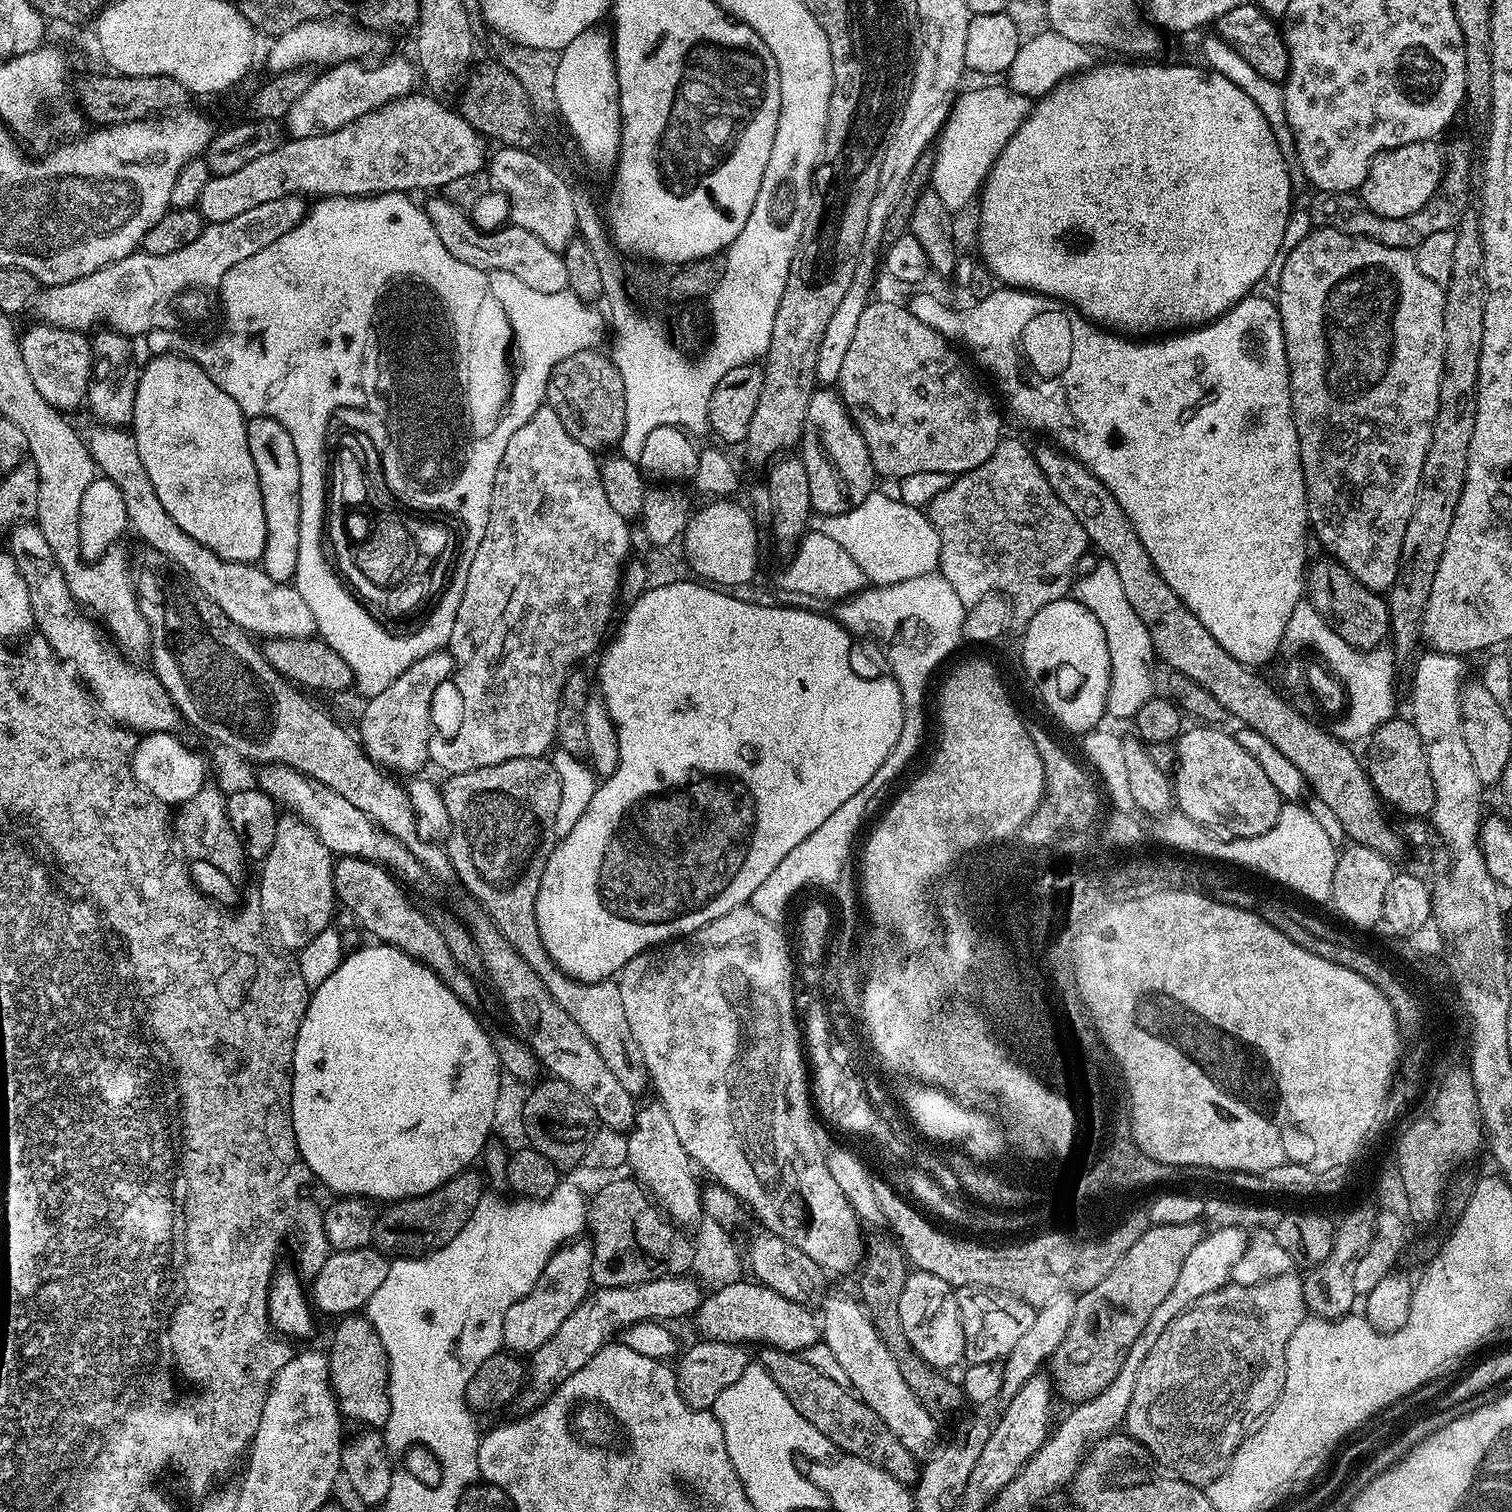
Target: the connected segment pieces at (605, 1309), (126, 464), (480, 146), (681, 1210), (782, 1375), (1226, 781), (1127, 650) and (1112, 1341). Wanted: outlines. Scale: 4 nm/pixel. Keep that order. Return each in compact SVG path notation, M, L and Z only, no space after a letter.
M668 1277L666 1279L654 1279L649 1283L636 1284L635 1287L601 1288L591 1291L584 1301L580 1303L570 1315L567 1316L562 1326L558 1328L536 1350L531 1353L528 1368L528 1379L524 1391L517 1397L516 1404L529 1412L541 1406L545 1400L555 1395L560 1385L578 1372L598 1352L598 1350L613 1337L612 1332L619 1333L630 1325L638 1324L644 1320L655 1320L660 1322L673 1322L676 1318L693 1315L703 1300L703 1291L697 1281L689 1277Z
M97 423L95 427L89 430L88 436L86 432L88 453L97 469L111 483L116 484L118 490L124 492L124 500L129 506L128 522L131 531L136 531L147 547L166 554L177 569L185 568L180 570L186 573L187 579L199 586L245 632L257 637L260 635L260 638L290 640L306 640L316 632L310 606L306 606L302 594L298 594L291 583L276 583L274 578L264 572L263 567L256 564L224 559L214 549L190 538L190 534L186 534L182 526L178 526L178 522L166 514L166 506L162 506L162 502L158 502L158 494L154 494L154 482L150 482L150 474L146 474L146 466L142 466L142 458L138 458L138 446L131 431L109 428L102 423Z
M409 94L401 100L392 100L377 112L366 114L330 134L318 134L310 138L288 138L278 150L246 162L242 170L234 174L213 176L206 182L206 190L198 198L198 211L208 224L221 224L245 210L254 210L262 202L274 202L283 196L325 198L332 196L380 196L384 192L415 193L415 188L443 189L445 184L462 178L462 174L474 174L486 164L484 144L480 133L474 131L459 111L446 108L435 95Z
M652 1098L649 1104L641 1103L627 1137L627 1167L632 1168L631 1175L643 1185L673 1224L696 1226L703 1215L702 1186L696 1182L697 1173L692 1159L686 1154L682 1142L678 1142L678 1134L670 1123L670 1114L666 1114L666 1106L662 1106L656 1098Z
M763 1345L757 1349L757 1363L760 1363L774 1378L794 1410L810 1422L820 1434L833 1444L835 1449L849 1456L862 1457L863 1460L886 1470L896 1481L907 1484L915 1483L918 1478L919 1465L917 1457L906 1450L891 1433L878 1414L866 1406L863 1400L854 1395L841 1381L836 1382L824 1374L818 1367L810 1364L797 1353L782 1351Z
M1192 726L1189 730L1181 731L1178 739L1175 741L1176 749L1176 767L1174 769L1174 804L1175 807L1186 818L1193 820L1200 828L1204 828L1211 832L1217 838L1227 838L1229 840L1245 840L1246 838L1254 838L1269 832L1273 826L1280 821L1280 806L1282 798L1278 794L1278 790L1274 790L1274 786L1270 783L1270 778L1266 778L1262 766L1258 766L1258 762L1254 762L1254 758L1250 758L1250 754L1246 754L1246 750L1242 750L1242 746L1238 746L1235 735L1230 731L1223 732L1220 726Z
M1097 562L1090 574L1079 577L1070 589L1071 599L1076 600L1102 626L1106 632L1106 646L1110 652L1110 686L1108 687L1108 707L1106 709L1109 717L1116 720L1131 721L1139 708L1144 706L1154 695L1152 689L1152 663L1157 663L1158 657L1152 649L1150 634L1134 614L1130 601L1126 598L1126 590L1122 590L1122 581L1118 579L1118 573L1114 566L1107 562Z
M1203 1223L1183 1224L1182 1226L1158 1226L1157 1224L1149 1226L1142 1234L1142 1238L1138 1238L1138 1242L1134 1242L1134 1246L1130 1246L1130 1250L1126 1250L1124 1257L1114 1265L1110 1270L1110 1274L1106 1274L1106 1278L1102 1278L1102 1282L1098 1282L1098 1286L1094 1286L1088 1292L1081 1292L1075 1297L1074 1303L1076 1309L1072 1315L1068 1336L1062 1338L1062 1342L1056 1347L1055 1352L1050 1357L1050 1365L1054 1371L1060 1375L1060 1384L1058 1380L1058 1396L1064 1400L1072 1400L1073 1405L1080 1404L1083 1400L1098 1395L1114 1380L1118 1374L1118 1370L1122 1366L1122 1362L1126 1358L1126 1354L1130 1350L1130 1346L1134 1346L1134 1338L1138 1338L1138 1334L1142 1334L1142 1329L1146 1327L1146 1322L1150 1319L1150 1314L1154 1314L1154 1309L1159 1306L1165 1299L1166 1294L1170 1294L1170 1289L1174 1286L1174 1282L1178 1278L1179 1272L1182 1270L1182 1262L1186 1262L1186 1257L1190 1254L1190 1250L1194 1250L1194 1246L1198 1246L1198 1242L1206 1235L1206 1228Z

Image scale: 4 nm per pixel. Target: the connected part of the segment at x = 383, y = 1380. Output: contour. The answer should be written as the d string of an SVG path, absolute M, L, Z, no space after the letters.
M349 1314L339 1321L332 1336L332 1352L328 1356L328 1369L332 1375L332 1390L340 1406L341 1417L353 1420L368 1430L383 1429L390 1418L388 1397L388 1358L382 1338L368 1321L367 1315Z

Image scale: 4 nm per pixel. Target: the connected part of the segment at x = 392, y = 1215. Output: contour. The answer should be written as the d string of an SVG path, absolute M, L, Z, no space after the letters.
M476 1170L459 1172L454 1179L446 1181L430 1194L411 1196L409 1200L389 1203L385 1207L388 1209L385 1212L383 1209L377 1215L372 1244L379 1251L396 1258L415 1258L446 1246L446 1242L453 1240L458 1230L462 1230L462 1226L470 1222L470 1214L474 1214L480 1197L485 1195L485 1181L481 1173L477 1172Z

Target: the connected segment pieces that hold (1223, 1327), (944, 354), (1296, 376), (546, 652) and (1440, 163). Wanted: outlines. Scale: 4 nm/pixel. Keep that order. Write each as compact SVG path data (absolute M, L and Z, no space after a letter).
M1292 1272L1254 1286L1242 1286L1229 1282L1218 1291L1206 1294L1195 1304L1191 1304L1178 1318L1174 1318L1174 1322L1170 1322L1170 1326L1162 1330L1162 1338L1154 1342L1154 1350L1146 1354L1146 1362L1142 1362L1138 1370L1138 1378L1134 1382L1134 1394L1130 1394L1128 1413L1124 1415L1127 1435L1137 1440L1144 1447L1145 1453L1149 1457L1153 1456L1168 1471L1165 1473L1171 1474L1175 1479L1185 1480L1190 1486L1207 1486L1211 1480L1215 1480L1224 1471L1245 1436L1259 1425L1278 1402L1282 1394L1282 1386L1286 1382L1286 1346L1290 1342L1290 1334L1298 1330L1298 1326L1305 1318L1304 1282L1299 1275L1296 1277L1296 1274Z
M873 299L866 306L866 310L862 310L862 319L858 321L858 330L854 330L852 345L849 346L842 365L838 391L840 399L848 407L848 412L852 415L856 428L862 434L862 438L870 450L872 466L881 477L903 478L908 475L919 474L922 471L942 471L951 474L969 472L982 466L982 462L986 462L990 458L990 454L994 454L994 450L1000 444L1002 439L1000 416L996 413L991 398L976 385L975 378L964 369L959 354L951 347L955 348L945 337L939 336L934 330L930 330L930 326L918 322L918 318L914 318L914 314L910 314L910 310L903 303L891 304L888 300Z
M1313 227L1296 248L1289 247L1280 268L1280 293L1274 296L1280 310L1280 325L1284 335L1284 349L1288 359L1288 377L1292 395L1292 421L1298 434L1300 465L1306 486L1308 522L1311 531L1320 540L1320 548L1336 560L1362 586L1374 593L1384 594L1396 582L1400 569L1402 538L1406 538L1406 526L1412 517L1418 486L1422 478L1422 464L1426 462L1426 450L1430 450L1432 424L1438 414L1438 394L1444 373L1444 288L1430 282L1422 270L1418 270L1415 255L1406 248L1382 246L1361 236L1342 234L1333 228Z
M547 406L539 408L534 418L530 418L530 422L521 426L514 433L514 438L506 442L506 454L502 454L502 462L498 462L498 474L494 474L494 490L486 534L474 554L474 562L470 562L470 574L466 574L466 590L462 590L462 602L458 605L458 618L454 618L454 634L450 634L447 646L447 651L452 653L454 685L456 684L456 692L460 695L460 708L464 711L460 716L460 729L449 740L440 734L433 735L428 747L431 763L445 768L445 773L469 772L519 756L544 756L553 747L556 738L560 692L569 672L584 662L580 660L586 659L592 651L595 653L605 639L604 631L608 628L612 607L620 596L620 576L624 573L625 563L629 559L628 547L632 540L628 537L629 521L612 509L606 493L602 491L598 460L592 456L595 456L593 449L570 438L566 426L562 426L562 418L558 418L558 414L554 414L554 410Z
M1423 140L1378 153L1358 189L1361 202L1382 218L1406 218L1422 210L1422 206L1426 206L1426 202L1440 191L1444 180L1446 152L1438 145L1436 140Z

